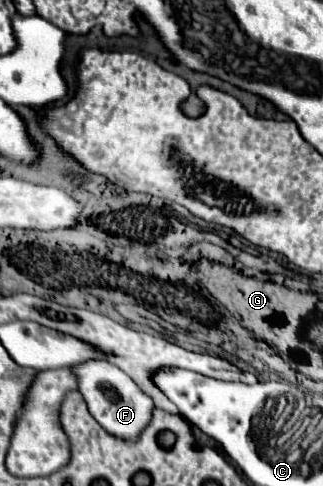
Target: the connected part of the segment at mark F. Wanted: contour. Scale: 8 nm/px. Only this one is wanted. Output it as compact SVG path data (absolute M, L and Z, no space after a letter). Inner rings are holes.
M88 361L88 363L74 365L72 369L78 375L78 385L80 385L78 389L86 399L92 417L110 435L124 441L138 441L142 429L146 429L146 425L152 421L156 409L154 401L146 397L146 393L142 393L142 389L138 389L138 385L126 373L118 371L118 367L108 361Z

